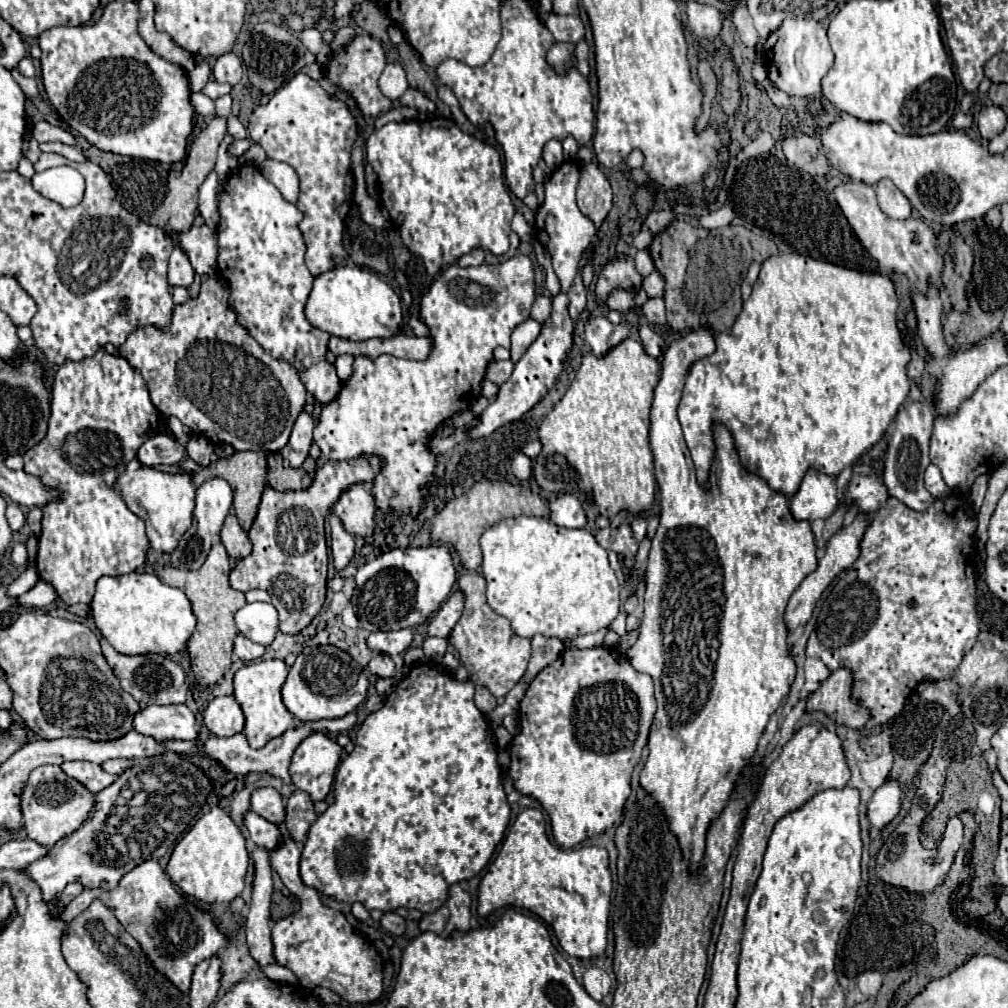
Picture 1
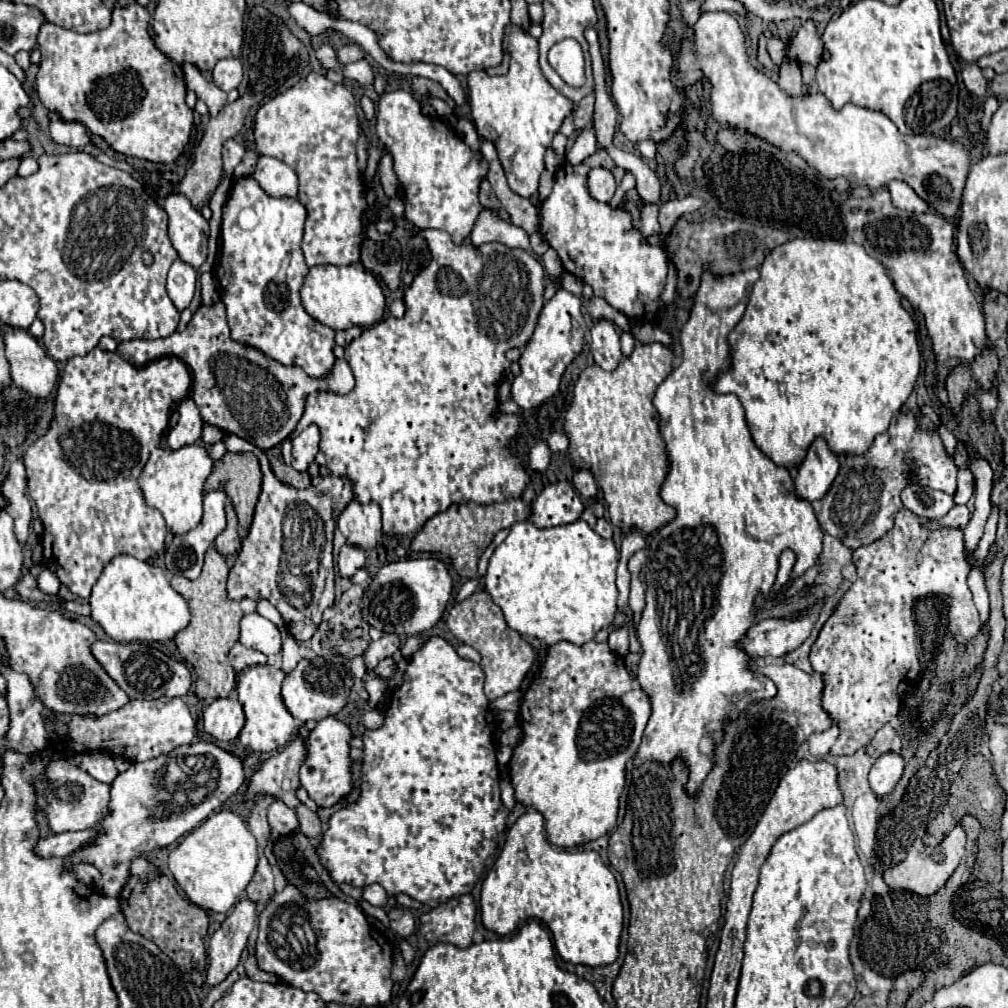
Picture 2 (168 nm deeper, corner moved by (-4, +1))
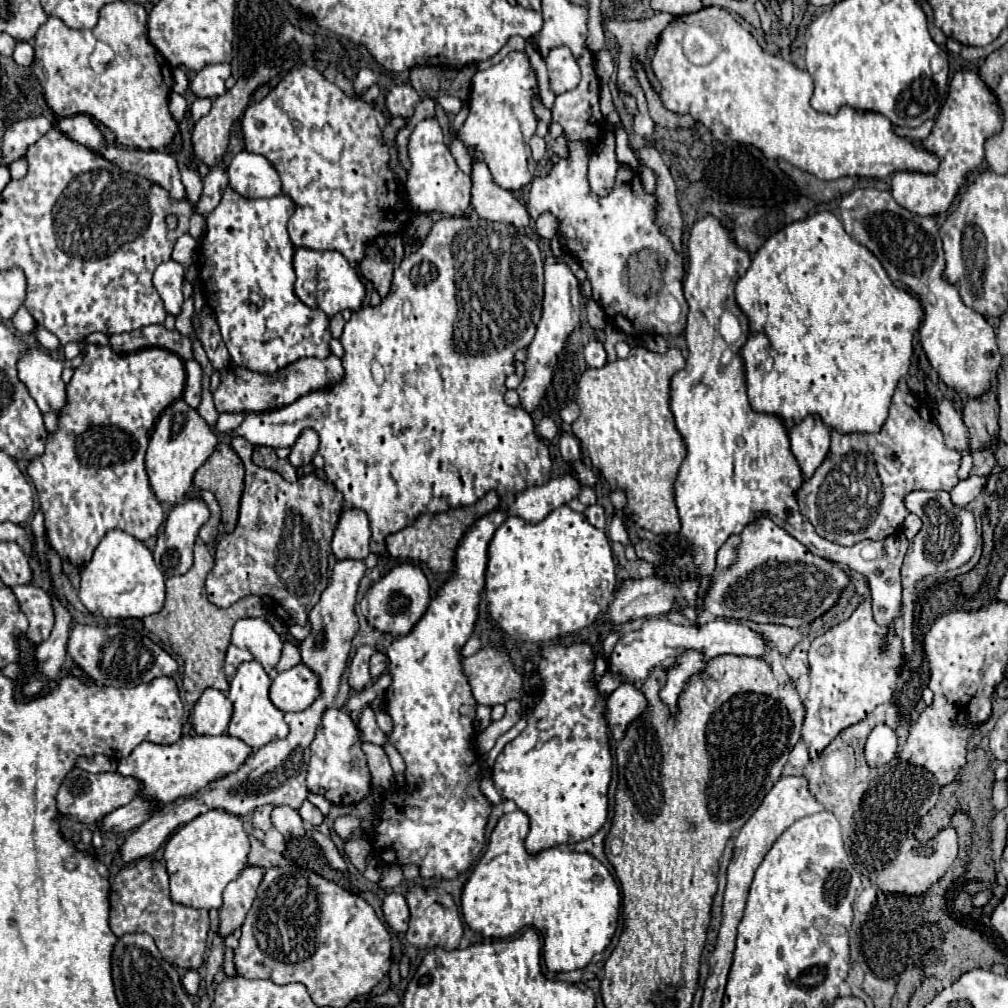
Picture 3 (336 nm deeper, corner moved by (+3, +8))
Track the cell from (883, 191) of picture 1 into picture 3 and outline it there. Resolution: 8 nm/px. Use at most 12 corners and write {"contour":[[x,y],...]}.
{"contour":[[973,71],[955,73],[923,147],[935,175],[895,173],[893,199],[917,215],[945,213],[999,105]]}

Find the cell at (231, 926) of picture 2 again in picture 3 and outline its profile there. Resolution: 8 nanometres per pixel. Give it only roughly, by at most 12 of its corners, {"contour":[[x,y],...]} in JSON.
{"contour":[[245,867],[223,891],[219,937],[243,925],[261,883]]}

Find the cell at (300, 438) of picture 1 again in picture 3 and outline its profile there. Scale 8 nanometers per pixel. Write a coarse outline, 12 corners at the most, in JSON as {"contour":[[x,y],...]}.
{"contour":[[307,429],[291,447],[293,467],[311,463],[319,435]]}

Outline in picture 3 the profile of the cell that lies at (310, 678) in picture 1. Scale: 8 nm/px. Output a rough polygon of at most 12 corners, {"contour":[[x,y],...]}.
{"contour":[[303,663],[279,673],[269,691],[285,713],[307,709],[319,677]]}

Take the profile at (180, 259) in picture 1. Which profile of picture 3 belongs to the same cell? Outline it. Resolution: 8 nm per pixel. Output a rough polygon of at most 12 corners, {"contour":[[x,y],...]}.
{"contour":[[171,259],[161,263],[153,285],[165,311],[177,315],[185,267]]}

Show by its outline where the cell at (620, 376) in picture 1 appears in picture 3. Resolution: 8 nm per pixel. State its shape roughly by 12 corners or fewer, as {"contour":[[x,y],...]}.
{"contour":[[679,349],[587,369],[573,435],[625,517],[677,533]]}

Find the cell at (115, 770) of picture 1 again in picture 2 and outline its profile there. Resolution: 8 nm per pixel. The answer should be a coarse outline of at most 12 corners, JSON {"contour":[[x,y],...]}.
{"contour":[[86,752],[80,768],[100,782],[118,776],[108,752]]}

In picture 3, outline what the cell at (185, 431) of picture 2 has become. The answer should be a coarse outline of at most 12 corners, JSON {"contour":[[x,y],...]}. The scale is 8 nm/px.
{"contour":[[185,361],[187,383],[183,401],[195,409],[201,403],[201,367]]}

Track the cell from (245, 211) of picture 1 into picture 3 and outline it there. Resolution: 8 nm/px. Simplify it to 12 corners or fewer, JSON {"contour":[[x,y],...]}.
{"contour":[[227,187],[197,267],[231,359],[331,353],[293,293],[287,195]]}

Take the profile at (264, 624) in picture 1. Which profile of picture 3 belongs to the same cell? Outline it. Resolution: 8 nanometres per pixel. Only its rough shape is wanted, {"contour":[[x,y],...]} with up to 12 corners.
{"contour":[[263,617],[239,619],[231,643],[271,671],[283,647]]}

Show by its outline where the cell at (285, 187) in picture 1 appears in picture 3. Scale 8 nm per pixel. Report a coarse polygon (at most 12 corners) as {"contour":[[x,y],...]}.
{"contour":[[241,151],[227,167],[231,187],[249,199],[281,193],[263,155]]}

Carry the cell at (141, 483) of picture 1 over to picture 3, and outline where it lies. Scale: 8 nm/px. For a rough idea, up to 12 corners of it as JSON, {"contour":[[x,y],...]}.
{"contour":[[183,399],[163,411],[145,457],[159,503],[177,505],[217,433]]}

